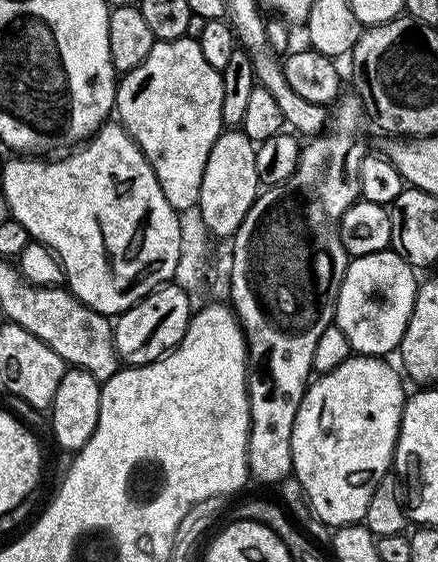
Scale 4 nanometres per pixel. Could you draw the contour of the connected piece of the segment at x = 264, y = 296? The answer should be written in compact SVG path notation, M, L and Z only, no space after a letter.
M355 91L341 92L334 102L334 108L330 113L330 120L326 126L327 131L313 136L309 145L305 144L300 150L300 162L296 169L286 178L281 185L269 185L257 196L246 219L238 227L238 231L231 238L232 244L232 298L230 304L244 328L244 337L248 341L248 402L250 403L250 427L248 429L248 472L266 484L275 486L281 481L287 481L293 476L292 471L292 428L294 419L298 415L298 407L302 403L305 391L308 390L310 378L314 370L314 346L317 345L322 331L334 324L336 316L336 296L340 290L340 284L344 278L344 272L349 263L348 252L340 238L340 220L344 212L360 197L360 184L358 183L358 163L366 155L364 149L364 117L366 121L366 106L360 100L360 94Z

